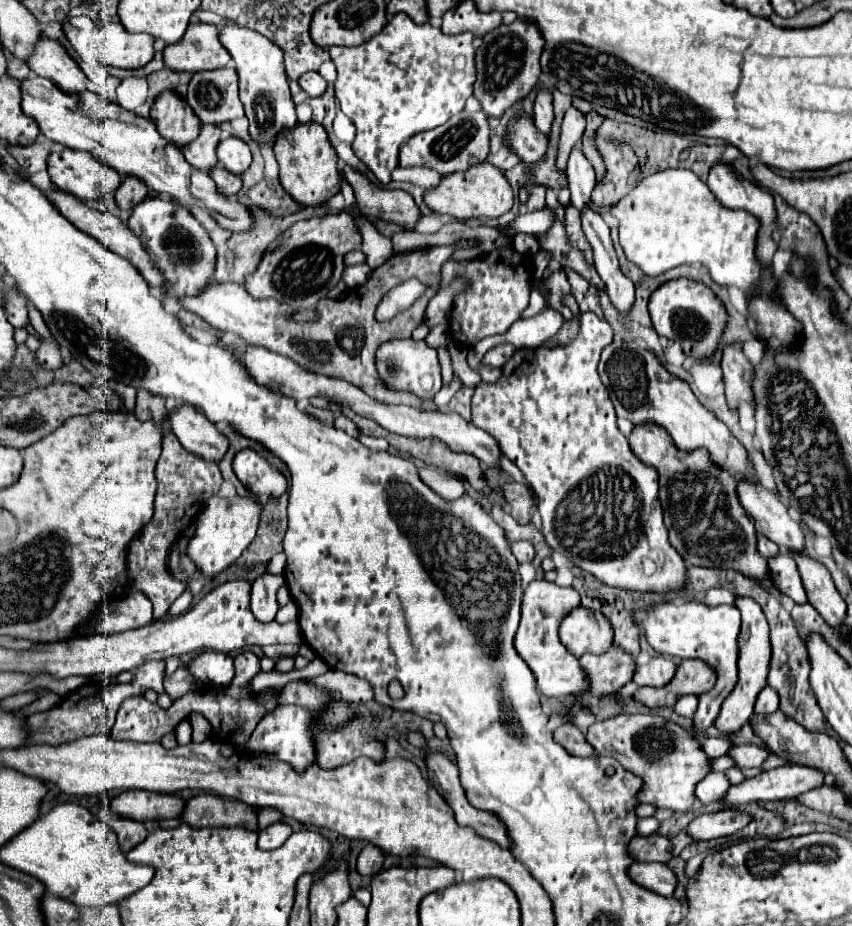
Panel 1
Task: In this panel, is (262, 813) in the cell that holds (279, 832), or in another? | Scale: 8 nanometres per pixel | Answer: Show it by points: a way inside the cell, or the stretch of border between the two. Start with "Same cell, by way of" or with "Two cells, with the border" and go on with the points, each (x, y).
Two cells, with the border (258, 831), (264, 830), (265, 828), (267, 828), (267, 826), (270, 826), (275, 822), (282, 821)

